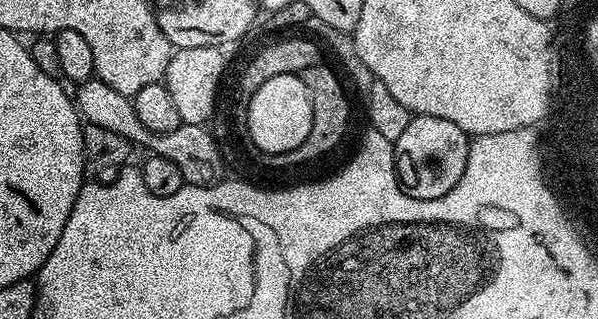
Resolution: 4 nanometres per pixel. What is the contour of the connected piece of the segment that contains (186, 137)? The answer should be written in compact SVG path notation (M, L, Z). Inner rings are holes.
M96 77L89 79L80 84L76 91L75 102L78 114L81 115L84 122L109 129L111 132L119 134L131 145L141 145L154 155L175 161L175 165L179 166L179 171L183 173L188 186L210 187L224 179L226 171L222 161L223 157L206 126L197 123L182 123L179 129L172 130L171 133L151 133L136 116L132 100L128 96L116 92L101 79Z

